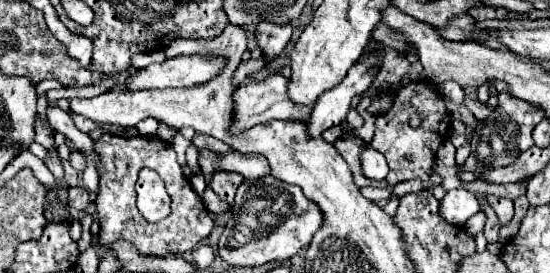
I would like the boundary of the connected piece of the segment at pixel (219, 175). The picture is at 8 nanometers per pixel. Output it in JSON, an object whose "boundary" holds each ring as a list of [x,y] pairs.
{"boundary":[[[215,172],[211,178],[211,190],[225,202],[233,202],[235,190],[239,188],[239,184],[243,182],[241,174],[235,172]]]}

